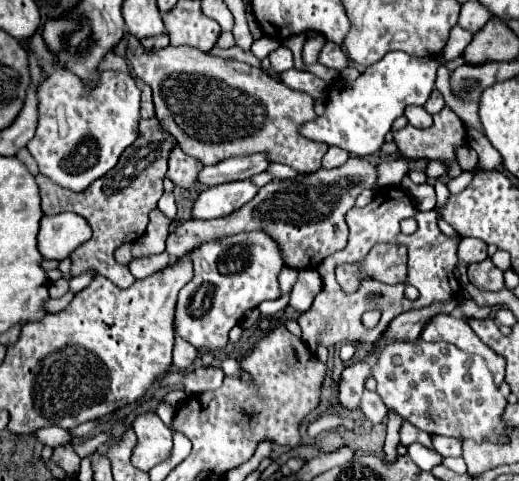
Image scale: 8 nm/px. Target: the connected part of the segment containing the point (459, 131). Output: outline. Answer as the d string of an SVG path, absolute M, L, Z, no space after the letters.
M445 106L439 114L435 114L433 118L433 126L427 128L427 130L421 130L421 128L413 128L411 124L407 124L405 128L401 130L393 130L393 140L401 152L401 156L407 156L407 158L427 158L427 160L445 160L449 162L449 178L455 178L461 174L461 168L457 164L457 158L455 158L455 150L463 144L467 144L467 130L463 126L463 122L459 120L459 116L449 108Z

